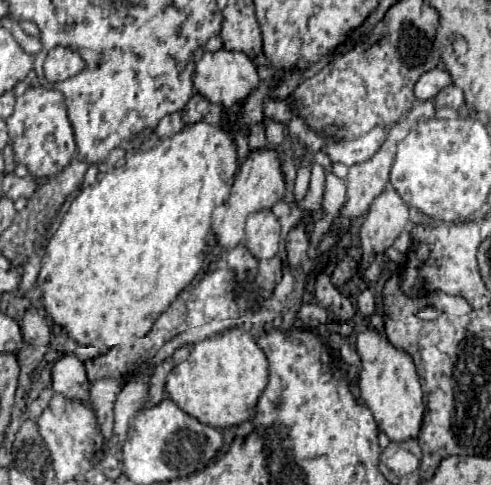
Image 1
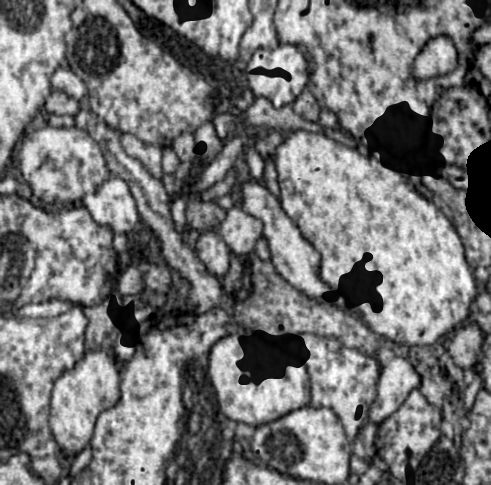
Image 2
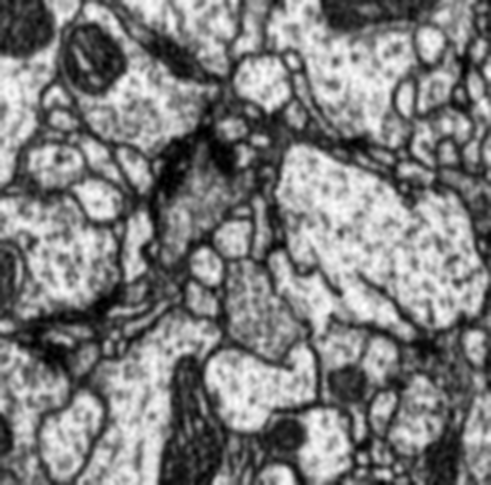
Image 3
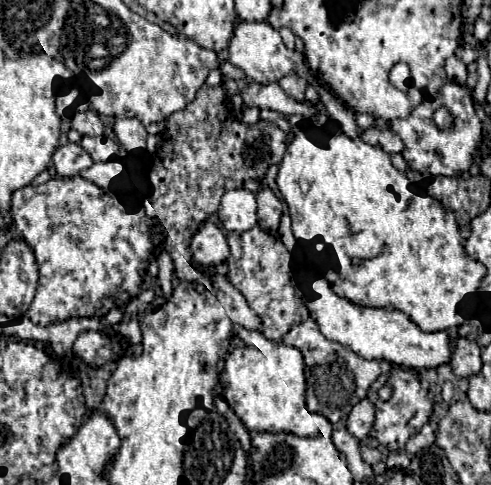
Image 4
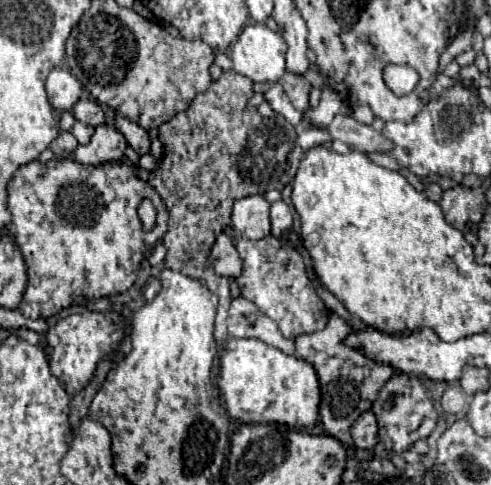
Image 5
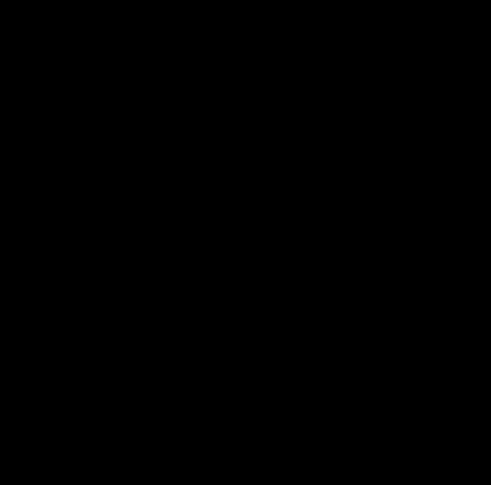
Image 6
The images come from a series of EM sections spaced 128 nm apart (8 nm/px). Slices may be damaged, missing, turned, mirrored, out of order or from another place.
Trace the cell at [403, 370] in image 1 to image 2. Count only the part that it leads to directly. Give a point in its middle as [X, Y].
[79, 396]

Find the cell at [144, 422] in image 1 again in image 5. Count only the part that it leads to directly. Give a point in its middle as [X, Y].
[293, 475]

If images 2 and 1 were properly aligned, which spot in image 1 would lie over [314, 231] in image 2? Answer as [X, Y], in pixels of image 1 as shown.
[191, 230]

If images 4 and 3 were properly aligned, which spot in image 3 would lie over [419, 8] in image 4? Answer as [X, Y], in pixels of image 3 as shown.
[419, 31]

